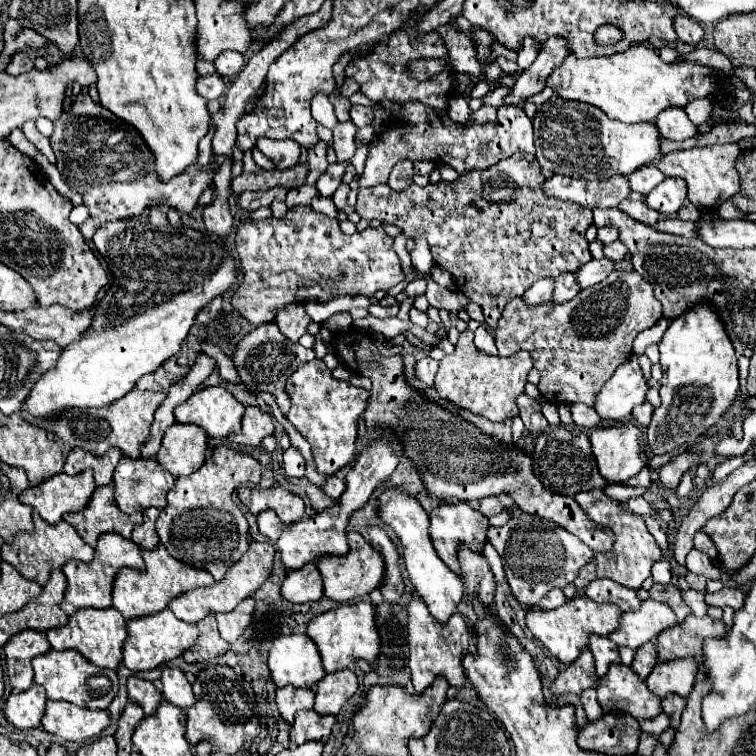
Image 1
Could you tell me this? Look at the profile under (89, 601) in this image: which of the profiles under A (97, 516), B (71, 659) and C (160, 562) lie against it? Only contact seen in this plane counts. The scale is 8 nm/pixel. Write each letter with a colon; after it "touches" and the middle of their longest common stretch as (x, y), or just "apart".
A: touches (114, 533)
B: apart
C: touches (123, 569)

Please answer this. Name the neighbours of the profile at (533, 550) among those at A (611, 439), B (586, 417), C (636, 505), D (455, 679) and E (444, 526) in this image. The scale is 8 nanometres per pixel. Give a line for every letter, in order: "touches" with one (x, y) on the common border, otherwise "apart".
A: apart
B: apart
C: apart
D: apart
E: touches (487, 532)

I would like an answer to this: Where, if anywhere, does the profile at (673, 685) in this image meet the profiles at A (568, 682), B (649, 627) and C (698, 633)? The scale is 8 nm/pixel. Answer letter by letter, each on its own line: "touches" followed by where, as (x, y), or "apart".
A: apart
B: apart
C: touches (678, 659)

